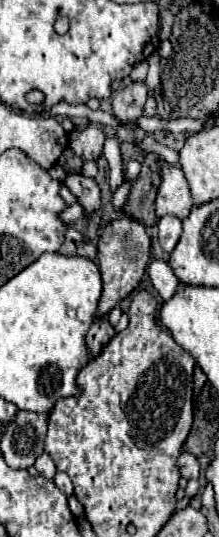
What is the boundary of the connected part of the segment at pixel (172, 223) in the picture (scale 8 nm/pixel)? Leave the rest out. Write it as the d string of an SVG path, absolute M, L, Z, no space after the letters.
M165 216L159 220L159 242L161 248L169 254L181 236L181 220L175 216Z

